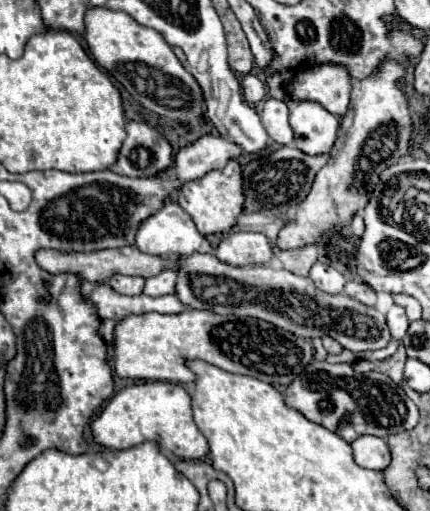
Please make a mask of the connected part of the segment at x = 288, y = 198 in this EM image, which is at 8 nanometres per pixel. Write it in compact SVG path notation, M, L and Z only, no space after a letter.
M283 146L275 152L271 152L269 156L263 156L263 166L261 166L261 158L251 160L249 164L243 166L243 196L245 196L245 204L243 204L243 212L261 212L267 216L281 216L281 214L289 214L297 208L297 204L301 204L305 200L305 196L311 190L311 184L315 180L315 174L319 168L323 168L327 164L327 154L321 156L309 156L293 146Z

